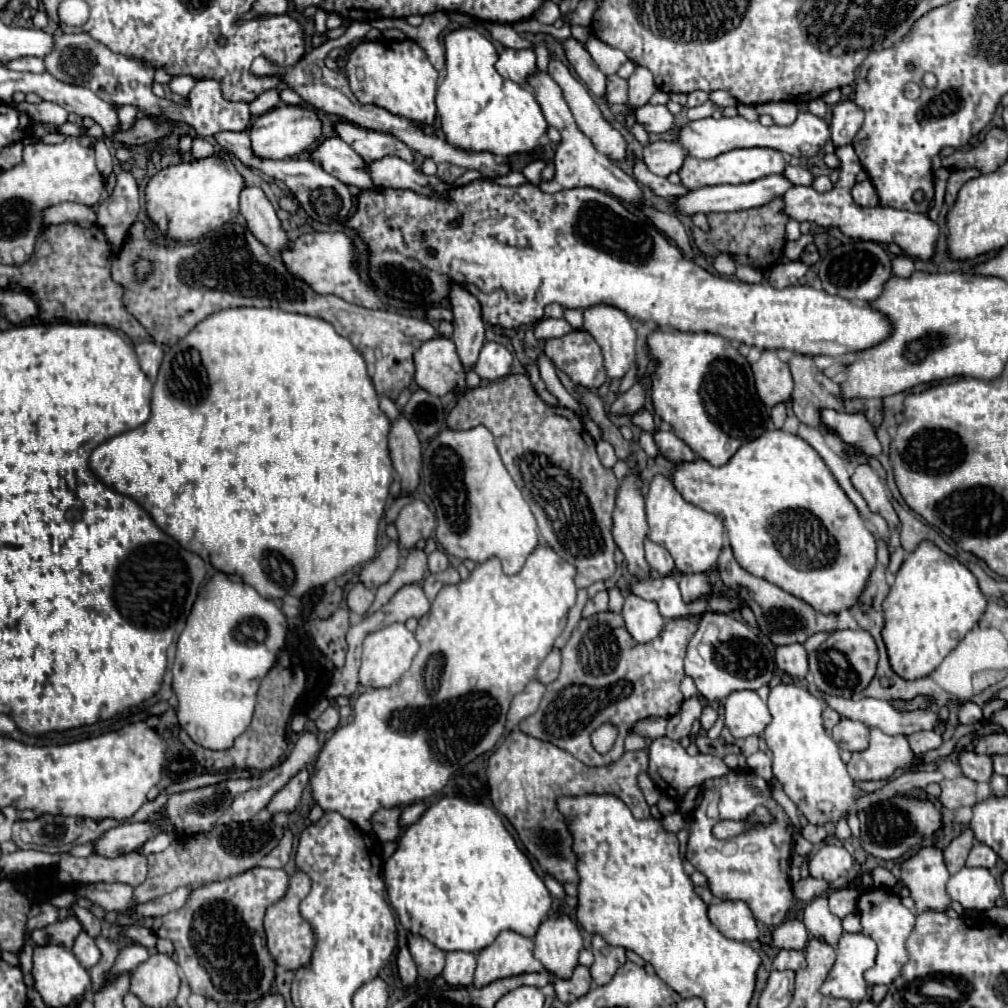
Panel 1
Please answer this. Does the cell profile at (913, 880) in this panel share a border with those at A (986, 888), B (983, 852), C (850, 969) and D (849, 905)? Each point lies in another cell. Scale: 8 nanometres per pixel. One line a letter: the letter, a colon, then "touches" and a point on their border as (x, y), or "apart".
A: touches (946, 888)
B: apart
C: apart
D: apart

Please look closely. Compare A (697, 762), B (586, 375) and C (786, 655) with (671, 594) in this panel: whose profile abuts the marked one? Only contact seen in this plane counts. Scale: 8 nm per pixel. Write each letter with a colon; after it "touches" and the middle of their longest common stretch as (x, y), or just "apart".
A: apart
B: apart
C: apart

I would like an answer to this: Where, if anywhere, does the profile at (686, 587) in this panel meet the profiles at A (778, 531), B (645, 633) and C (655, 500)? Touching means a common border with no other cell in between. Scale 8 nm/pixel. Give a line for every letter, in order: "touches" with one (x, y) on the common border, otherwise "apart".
A: apart
B: apart
C: touches (691, 573)

